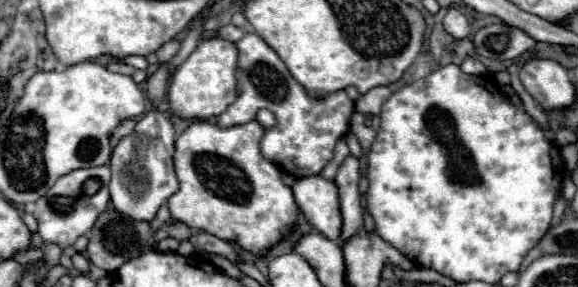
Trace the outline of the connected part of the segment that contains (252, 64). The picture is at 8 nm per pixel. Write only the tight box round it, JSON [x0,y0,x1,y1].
[217,33,355,177]

